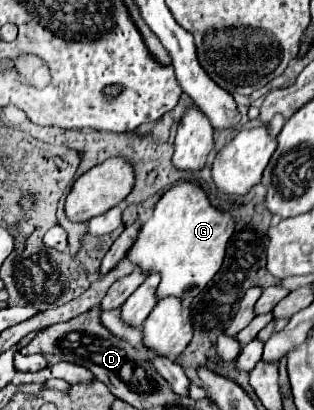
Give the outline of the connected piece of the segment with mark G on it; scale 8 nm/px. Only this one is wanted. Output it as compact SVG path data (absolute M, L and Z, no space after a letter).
M179 183L171 187L155 205L151 217L143 223L135 245L127 257L149 273L159 273L161 283L157 297L179 297L183 301L193 299L209 279L221 269L225 259L225 247L235 231L235 219L231 213L211 205L207 193L197 183Z

